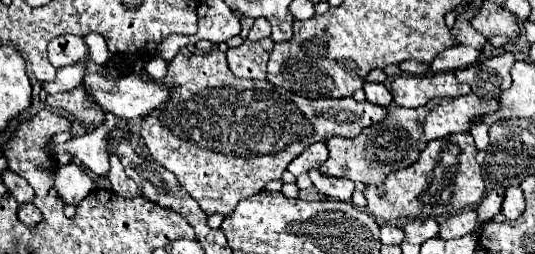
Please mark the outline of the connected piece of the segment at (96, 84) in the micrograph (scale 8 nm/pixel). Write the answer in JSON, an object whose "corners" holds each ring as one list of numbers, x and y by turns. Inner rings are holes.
{"corners":[[136,71,126,75,126,77,120,77,116,81,110,81,102,75,84,75,82,85,84,85,90,101,100,105,100,109,104,113,114,113,120,119,134,119,134,117,148,115,150,111,154,111,160,103,168,101,168,97,170,97,170,89,166,85,156,85,156,83,150,83,150,81,142,81]]}

